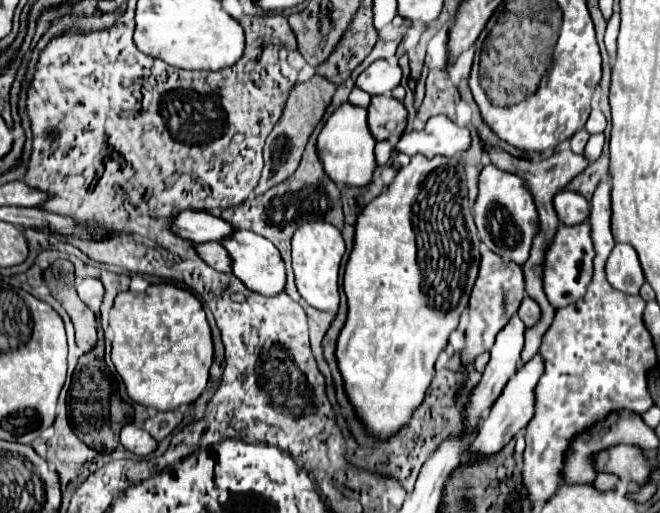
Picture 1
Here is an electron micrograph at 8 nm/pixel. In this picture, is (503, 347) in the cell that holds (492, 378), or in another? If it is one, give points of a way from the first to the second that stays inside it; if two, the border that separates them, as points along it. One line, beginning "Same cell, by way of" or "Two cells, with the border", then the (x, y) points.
Same cell, by way of (501, 363)

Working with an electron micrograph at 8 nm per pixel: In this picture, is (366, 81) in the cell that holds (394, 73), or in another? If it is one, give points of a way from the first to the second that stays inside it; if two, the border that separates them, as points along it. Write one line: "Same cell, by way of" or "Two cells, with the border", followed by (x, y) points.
Same cell, by way of (380, 80)

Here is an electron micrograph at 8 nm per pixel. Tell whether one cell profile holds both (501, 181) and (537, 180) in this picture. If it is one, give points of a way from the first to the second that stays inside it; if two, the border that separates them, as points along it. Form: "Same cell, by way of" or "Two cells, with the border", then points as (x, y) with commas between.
Two cells, with the border (489, 162), (505, 171), (510, 171), (523, 177), (528, 190), (532, 193), (532, 198), (539, 214), (539, 232), (532, 240), (529, 258), (526, 260)

